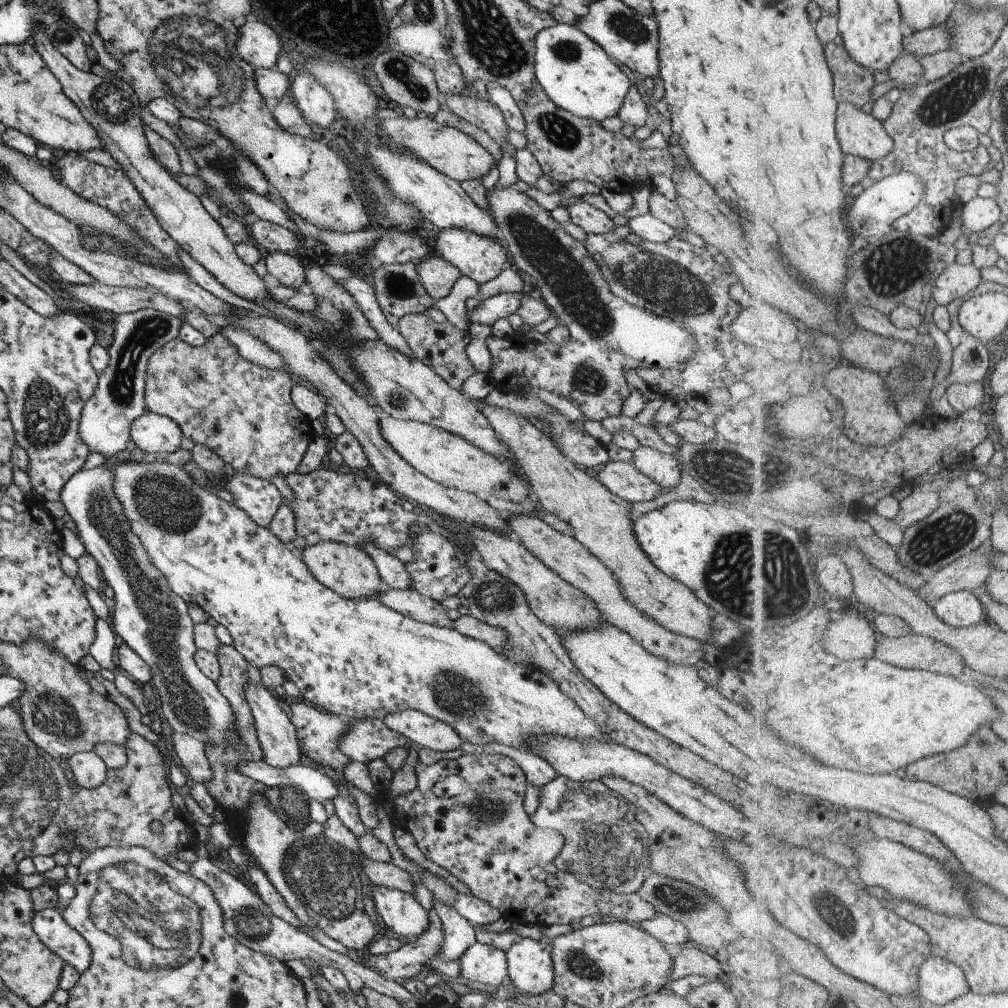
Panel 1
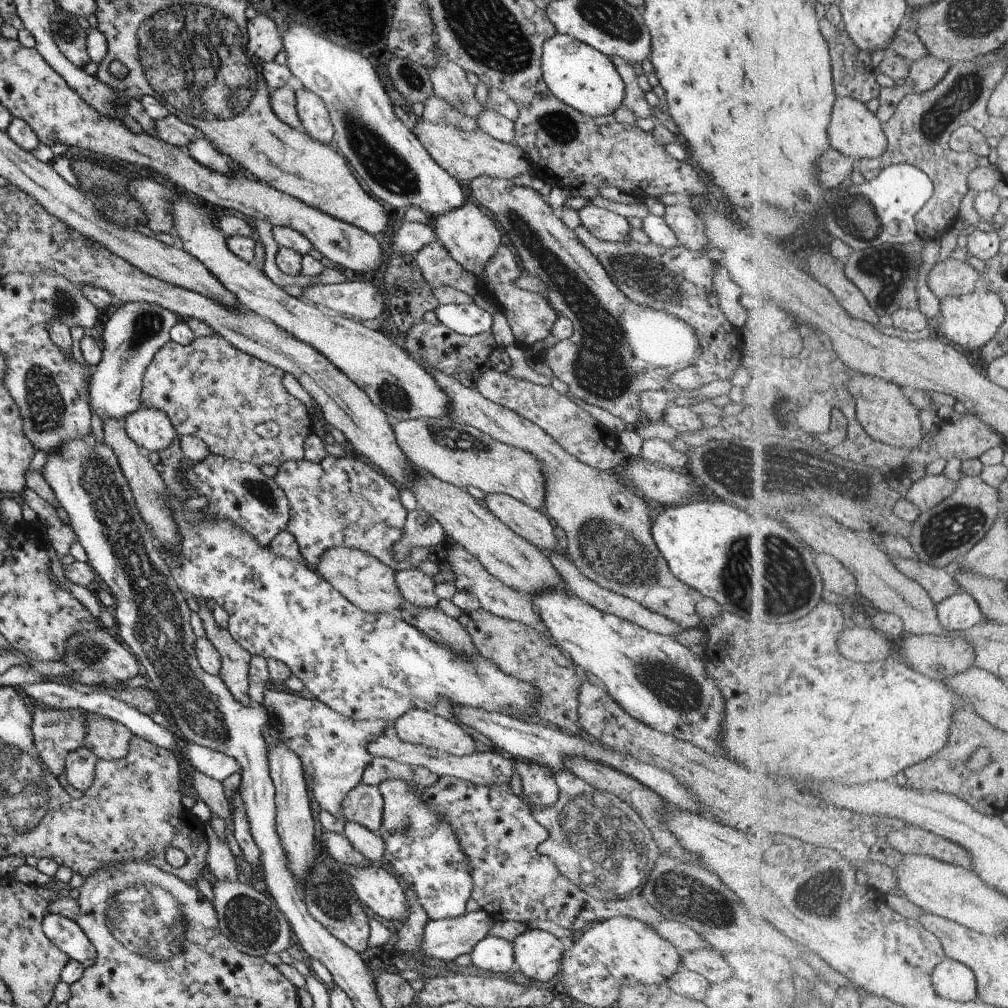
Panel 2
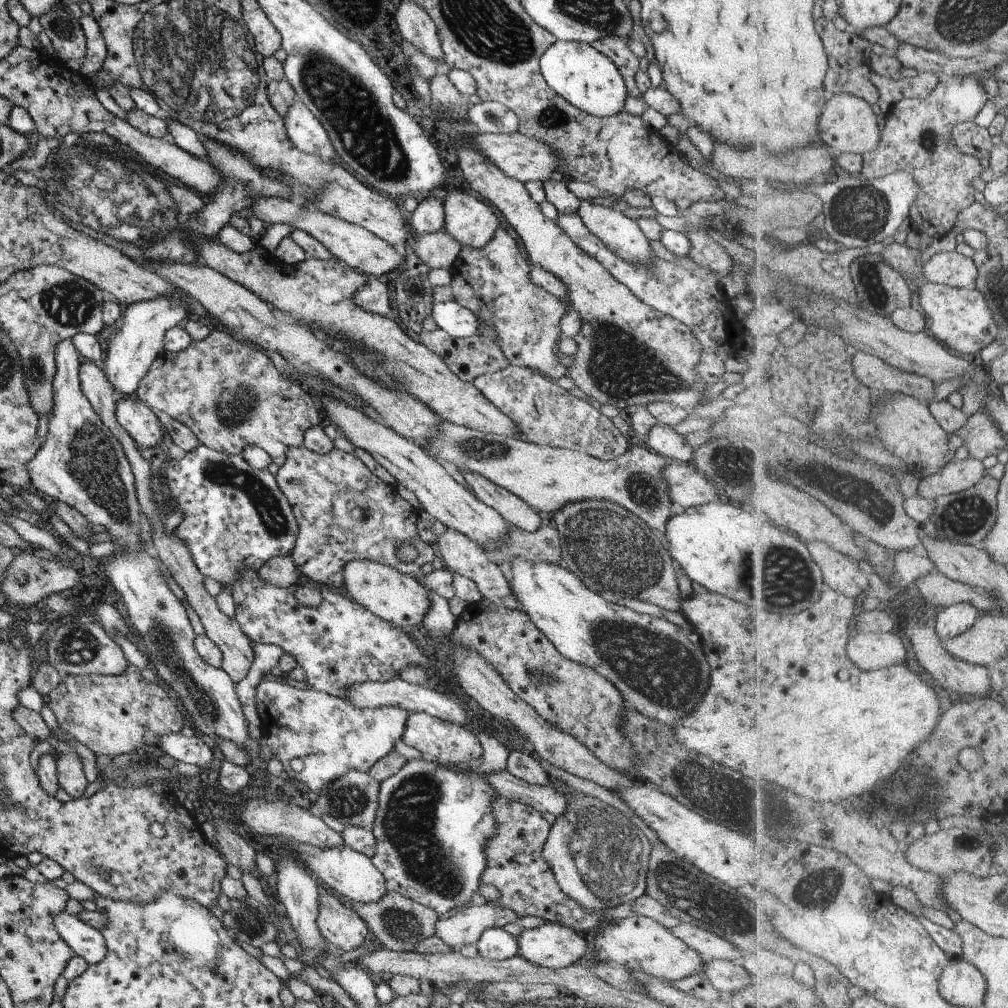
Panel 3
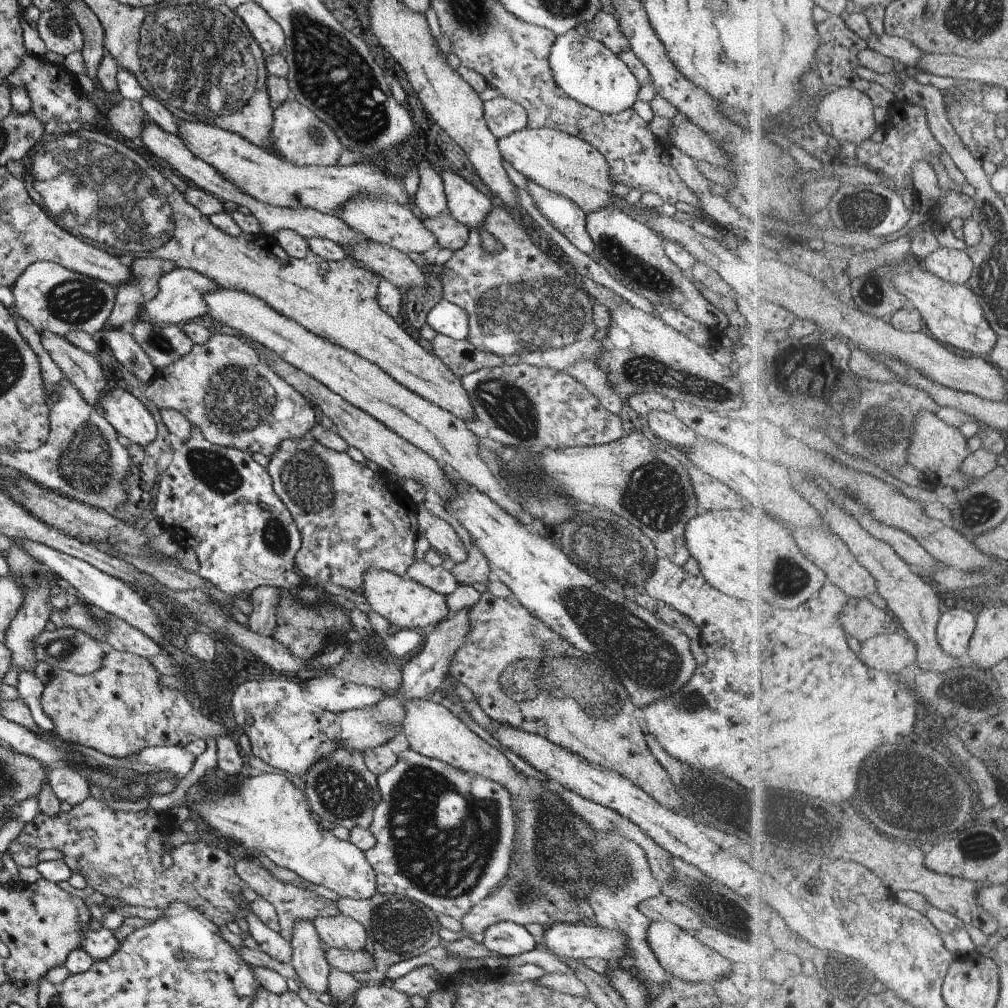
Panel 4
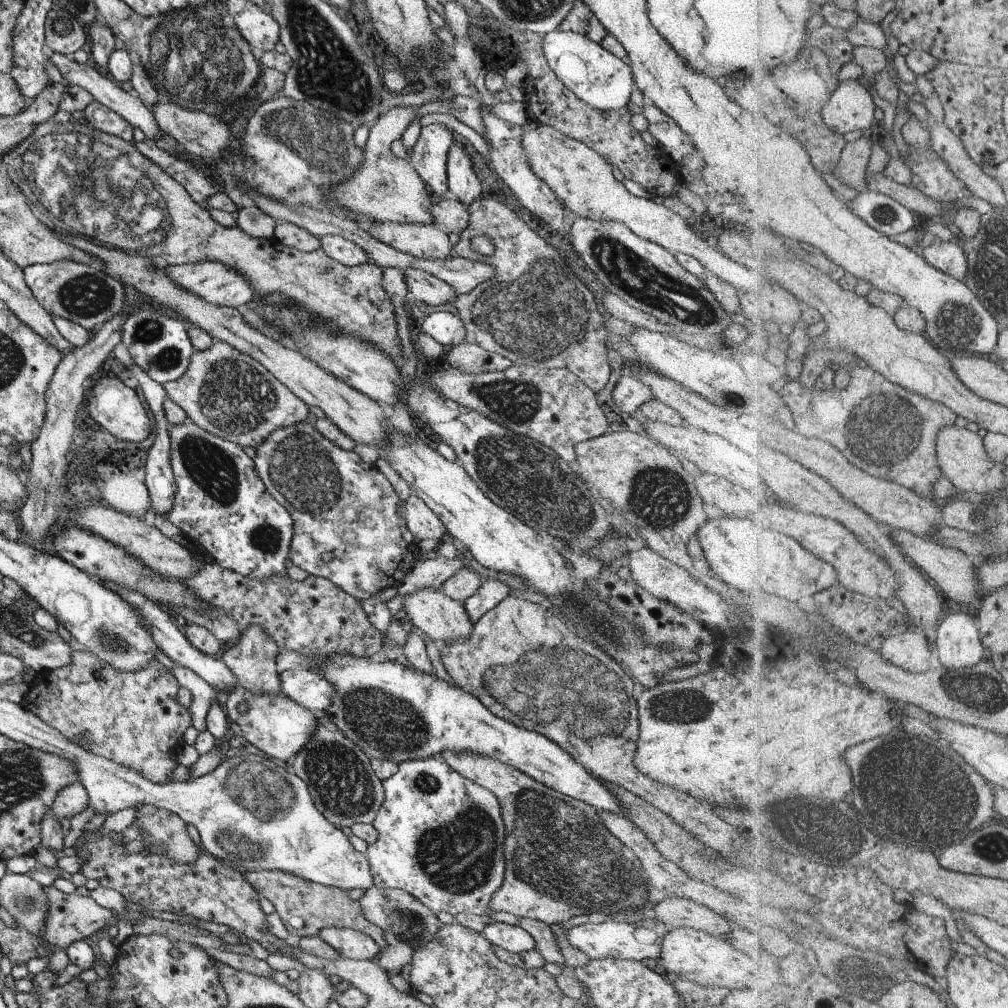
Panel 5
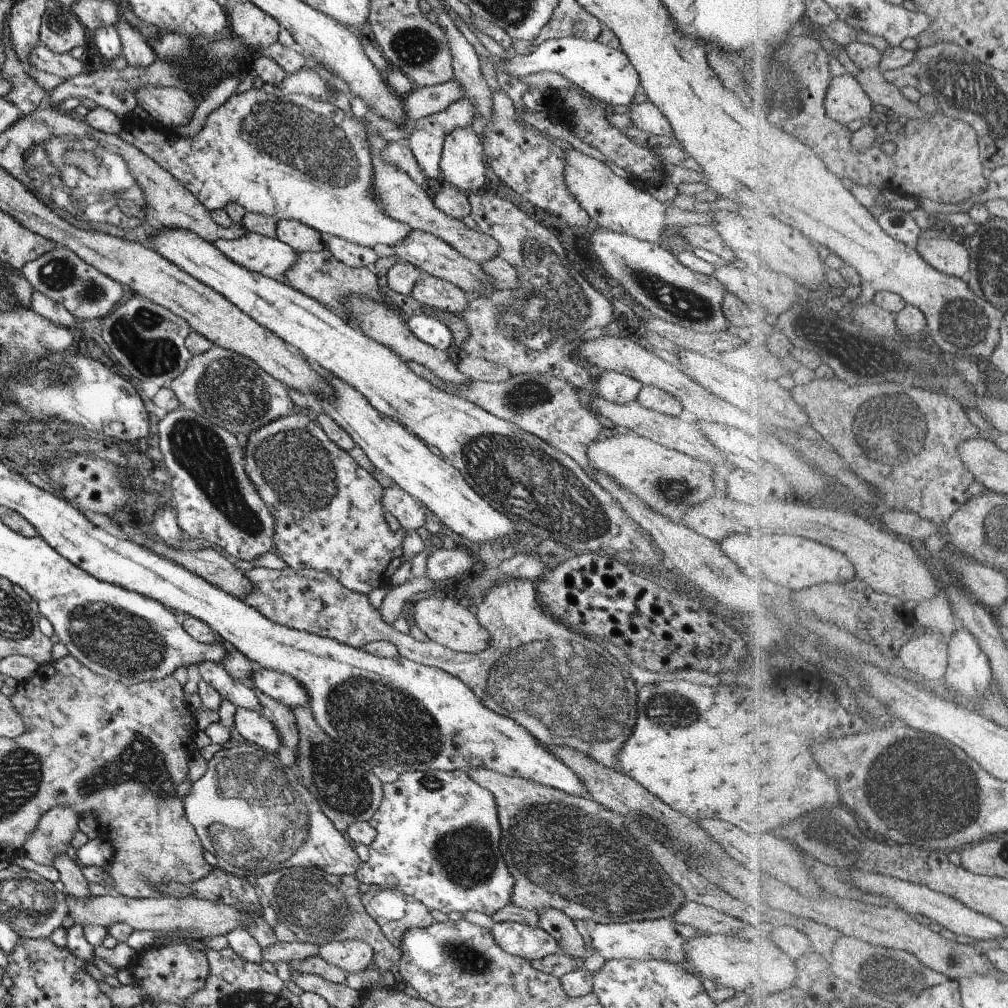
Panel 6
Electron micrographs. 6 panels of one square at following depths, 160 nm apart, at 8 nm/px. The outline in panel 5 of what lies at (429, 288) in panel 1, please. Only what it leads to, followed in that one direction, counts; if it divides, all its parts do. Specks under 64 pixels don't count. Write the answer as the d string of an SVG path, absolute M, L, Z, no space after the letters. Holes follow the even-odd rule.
M454 197L439 200L430 208L432 223L445 235L449 233L461 234L468 224L466 207Z

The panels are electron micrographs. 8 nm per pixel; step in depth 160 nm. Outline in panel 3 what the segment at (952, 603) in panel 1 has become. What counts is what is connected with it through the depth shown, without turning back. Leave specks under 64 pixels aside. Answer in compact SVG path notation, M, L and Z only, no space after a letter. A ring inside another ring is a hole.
M956 603L943 607L936 617L936 634L940 639L965 634L980 620L979 609L970 603Z

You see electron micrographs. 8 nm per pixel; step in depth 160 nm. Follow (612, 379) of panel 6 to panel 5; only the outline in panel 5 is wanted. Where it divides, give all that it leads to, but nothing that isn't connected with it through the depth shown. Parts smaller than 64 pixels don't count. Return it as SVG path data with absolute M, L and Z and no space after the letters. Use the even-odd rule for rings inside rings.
M622 372L611 392L611 398L621 412L636 416L640 406L654 397L651 390L641 380Z

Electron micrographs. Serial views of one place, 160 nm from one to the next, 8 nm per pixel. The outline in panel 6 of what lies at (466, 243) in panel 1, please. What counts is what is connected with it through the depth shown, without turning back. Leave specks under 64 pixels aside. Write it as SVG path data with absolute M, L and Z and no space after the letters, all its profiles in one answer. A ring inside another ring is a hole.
M467 126L451 130L441 148L441 182L457 190L479 192L485 178L483 156L482 140L473 134L471 128Z

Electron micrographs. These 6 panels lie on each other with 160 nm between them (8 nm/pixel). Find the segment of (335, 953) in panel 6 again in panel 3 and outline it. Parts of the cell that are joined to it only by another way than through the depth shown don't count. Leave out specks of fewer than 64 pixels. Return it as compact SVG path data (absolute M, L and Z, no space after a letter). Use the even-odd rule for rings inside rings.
M322 891L318 896L316 926L324 940L344 952L361 946L368 932L363 920L337 896Z

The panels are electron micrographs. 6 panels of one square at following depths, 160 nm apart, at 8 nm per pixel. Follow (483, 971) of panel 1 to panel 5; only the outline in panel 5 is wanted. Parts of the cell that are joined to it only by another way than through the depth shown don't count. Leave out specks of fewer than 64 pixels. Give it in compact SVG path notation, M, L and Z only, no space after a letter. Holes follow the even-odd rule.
M492 920L486 922L481 934L491 945L513 952L513 954L528 952L536 946L534 939L523 928Z

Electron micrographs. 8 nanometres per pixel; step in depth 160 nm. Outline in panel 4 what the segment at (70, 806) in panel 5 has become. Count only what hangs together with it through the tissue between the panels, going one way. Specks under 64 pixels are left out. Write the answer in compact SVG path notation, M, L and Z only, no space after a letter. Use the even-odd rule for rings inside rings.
M54 766L46 776L47 784L59 802L67 802L69 806L78 805L89 797L88 782L71 767Z

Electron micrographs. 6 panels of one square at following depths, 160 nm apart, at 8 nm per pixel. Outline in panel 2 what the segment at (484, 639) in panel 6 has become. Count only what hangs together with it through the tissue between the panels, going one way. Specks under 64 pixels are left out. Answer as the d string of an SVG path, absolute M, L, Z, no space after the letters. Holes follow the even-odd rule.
M346 547L327 548L317 560L313 571L362 612L395 613L405 603L395 586L394 571L361 550Z

